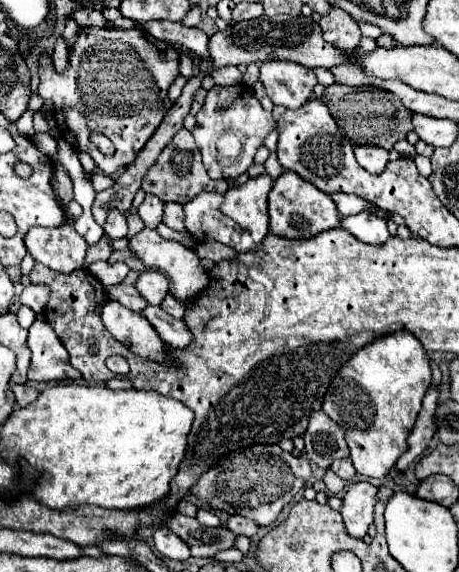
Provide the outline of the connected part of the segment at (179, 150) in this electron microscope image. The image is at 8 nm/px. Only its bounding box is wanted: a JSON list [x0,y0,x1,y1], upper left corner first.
[141,128,227,202]

